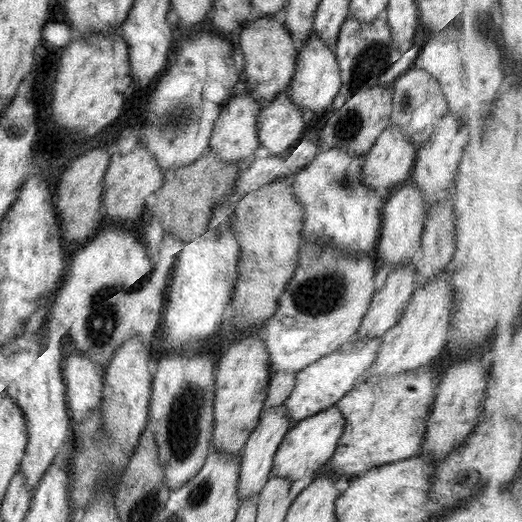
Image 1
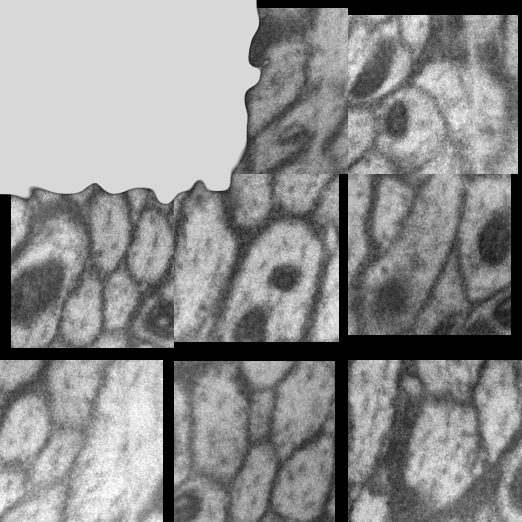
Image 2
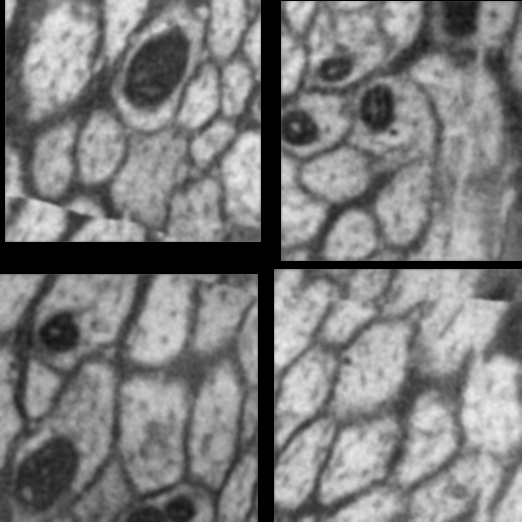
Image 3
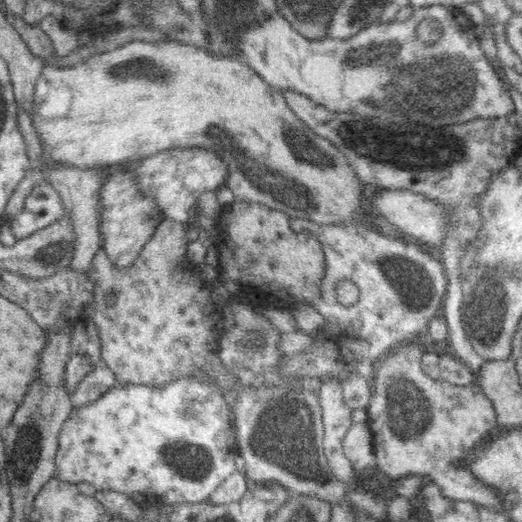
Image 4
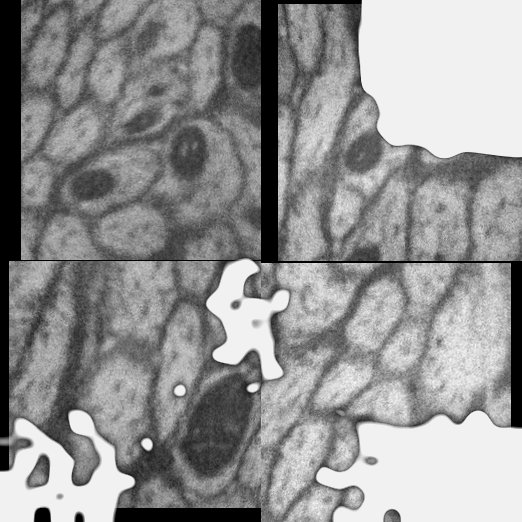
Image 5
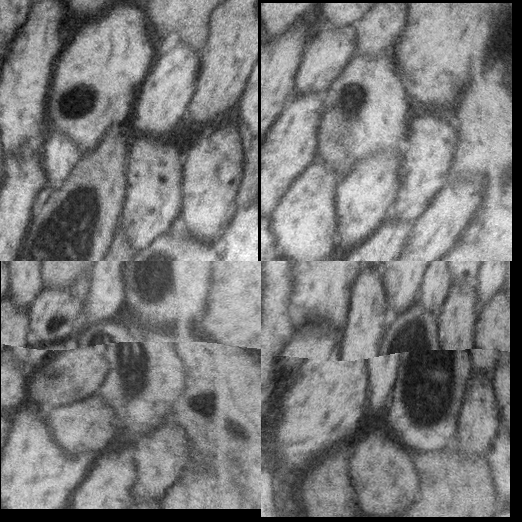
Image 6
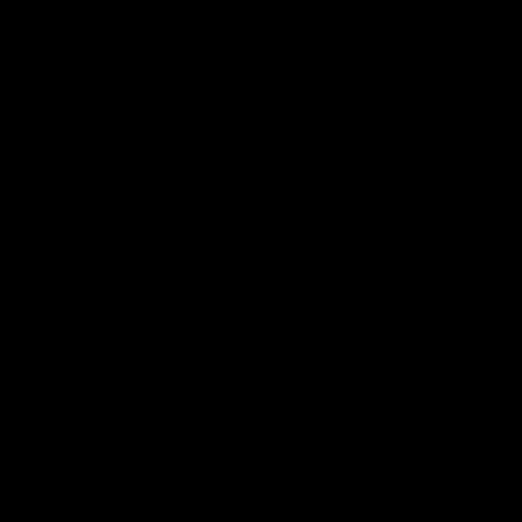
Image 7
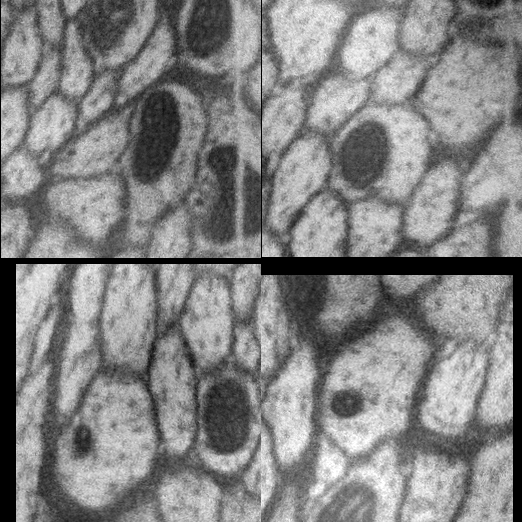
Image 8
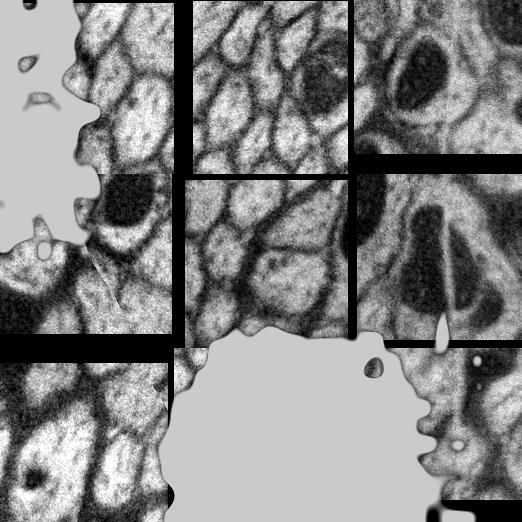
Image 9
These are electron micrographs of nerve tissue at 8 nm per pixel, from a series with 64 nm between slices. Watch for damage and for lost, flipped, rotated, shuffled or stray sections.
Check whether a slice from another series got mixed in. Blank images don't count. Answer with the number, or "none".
4

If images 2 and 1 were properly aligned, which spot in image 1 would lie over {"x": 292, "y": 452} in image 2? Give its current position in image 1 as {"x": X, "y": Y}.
{"x": 298, "y": 425}

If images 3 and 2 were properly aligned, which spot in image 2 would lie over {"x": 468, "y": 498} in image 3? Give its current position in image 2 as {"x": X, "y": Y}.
{"x": 302, "y": 140}

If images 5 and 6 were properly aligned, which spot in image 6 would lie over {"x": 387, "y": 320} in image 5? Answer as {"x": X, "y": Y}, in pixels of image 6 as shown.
{"x": 122, "y": 486}

